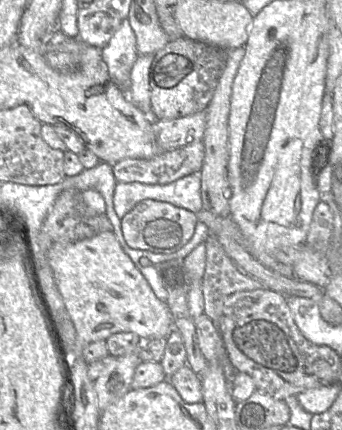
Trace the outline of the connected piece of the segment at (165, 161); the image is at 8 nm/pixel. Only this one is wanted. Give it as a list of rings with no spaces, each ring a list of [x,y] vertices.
[[[202,140],[159,153],[150,159],[126,158],[112,166],[116,182],[166,185],[202,169],[205,149]]]

